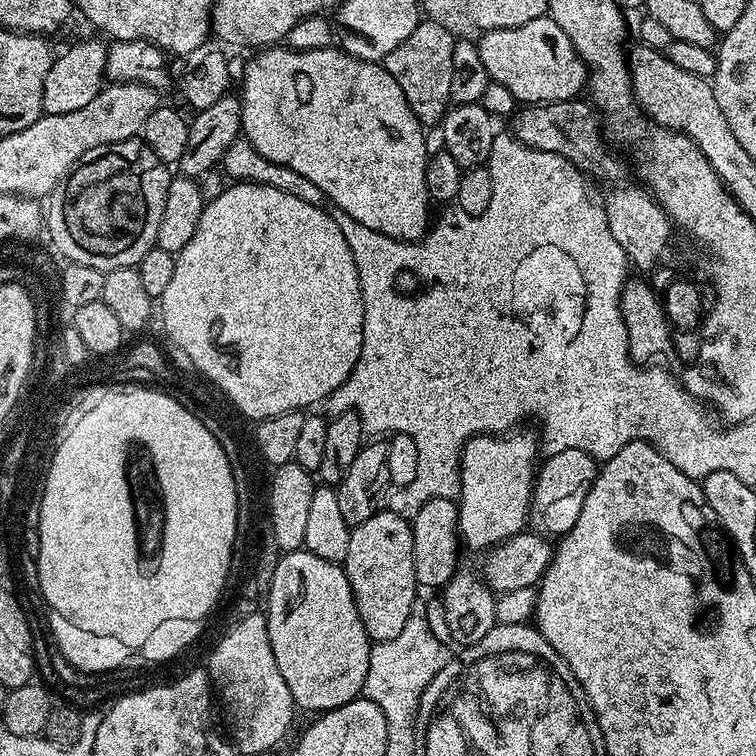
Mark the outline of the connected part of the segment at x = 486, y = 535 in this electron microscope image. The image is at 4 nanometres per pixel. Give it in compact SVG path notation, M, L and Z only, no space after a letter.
M509 430L503 434L485 434L483 436L472 436L464 443L464 451L460 453L460 495L458 507L460 510L460 532L465 545L468 544L474 551L483 553L495 544L501 544L503 540L509 540L514 534L525 531L530 520L530 509L532 506L532 487L536 485L536 473L538 471L538 459L536 460L536 444L538 448L538 436L535 431L520 432L521 430Z

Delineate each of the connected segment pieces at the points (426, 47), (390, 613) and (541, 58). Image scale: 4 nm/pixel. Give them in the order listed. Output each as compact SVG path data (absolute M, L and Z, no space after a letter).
M425 19L405 41L399 42L382 61L384 69L402 86L410 110L421 125L439 125L450 109L450 78L454 78L454 46L457 37L440 20Z
M375 512L366 522L352 528L350 551L342 567L369 640L379 642L396 637L406 626L406 618L410 618L410 610L418 599L411 523L398 512Z
M551 15L534 18L522 26L490 30L481 35L476 49L486 66L489 81L506 86L521 105L549 104L555 100L570 100L585 91L588 69L576 53L570 38L554 22Z

